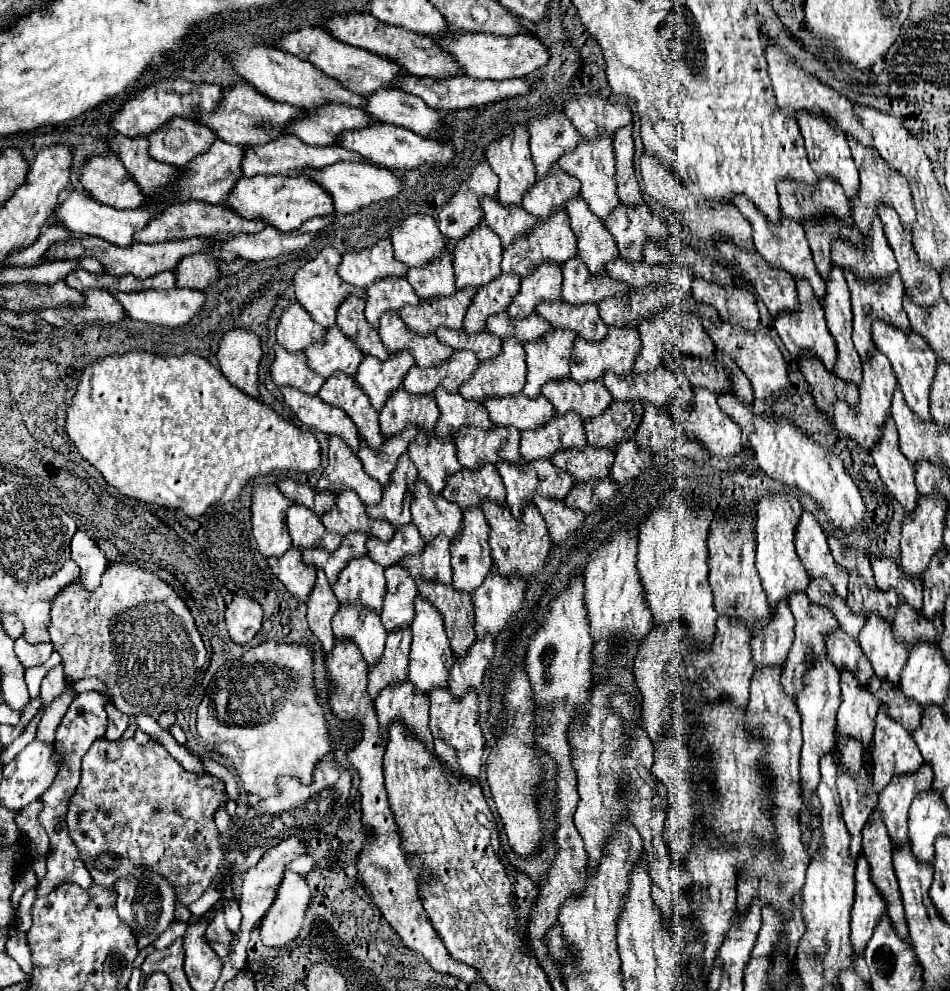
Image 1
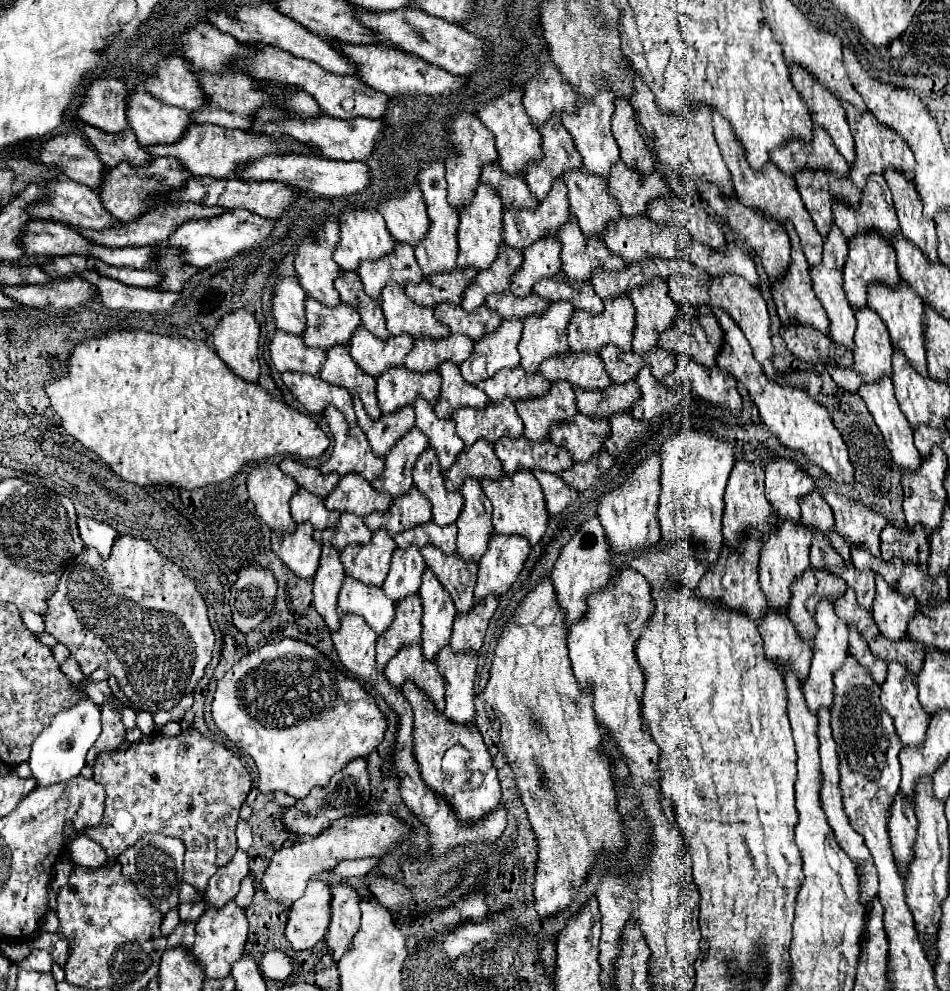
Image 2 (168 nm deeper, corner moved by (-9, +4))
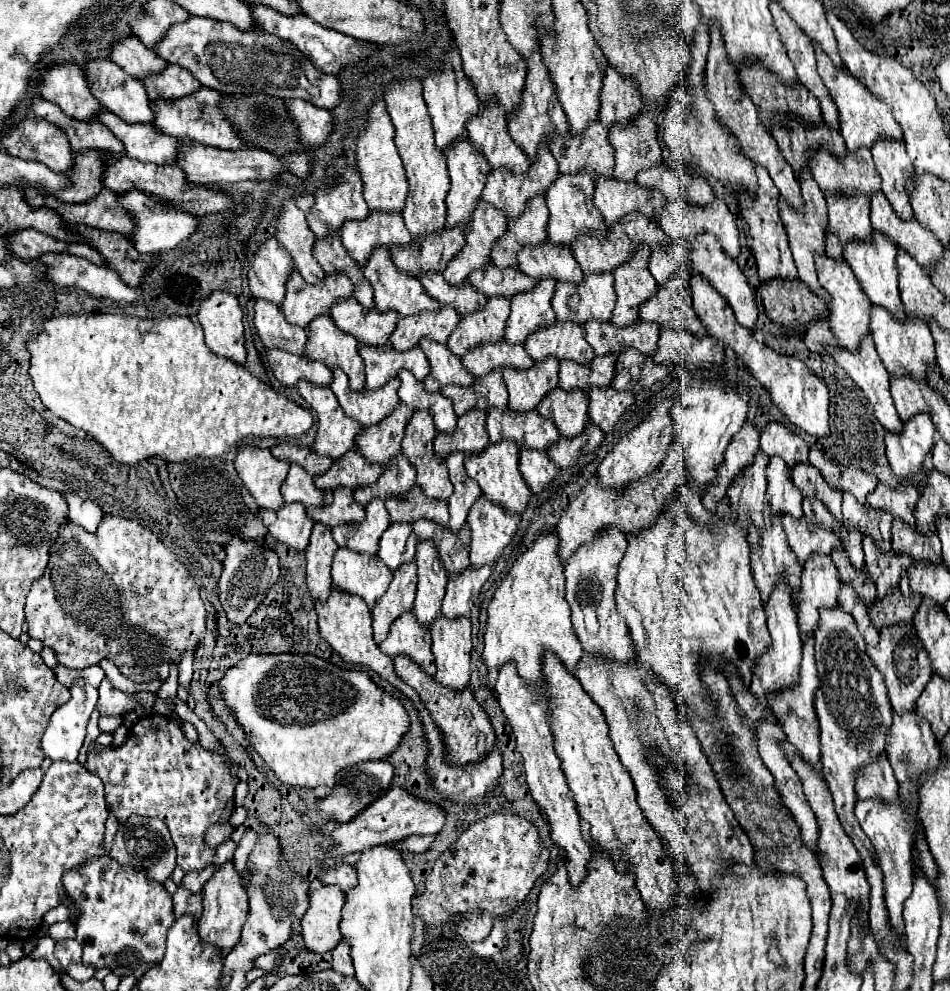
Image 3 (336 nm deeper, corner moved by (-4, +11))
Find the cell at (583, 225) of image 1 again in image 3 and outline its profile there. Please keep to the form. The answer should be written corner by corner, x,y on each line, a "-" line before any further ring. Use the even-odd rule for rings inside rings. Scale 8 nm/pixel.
600,120
590,124
582,136
554,136
550,152
554,154
562,174
578,174
584,170
594,178
612,178
614,150
608,142
608,128

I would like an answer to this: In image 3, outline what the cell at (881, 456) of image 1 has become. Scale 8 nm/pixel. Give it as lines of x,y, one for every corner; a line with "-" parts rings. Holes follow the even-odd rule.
870,336
862,340
858,354
848,352
848,350
844,350
844,348
830,348
830,354
832,354
832,358
846,370
846,374
862,388
862,392
864,392
866,398
870,400
870,404
872,404
872,408
874,408
874,414
876,414
878,422
884,426
884,430
898,436
898,432
902,432
902,426
904,426
904,424
902,424
902,420
900,420
900,416
898,416
898,412
896,412
896,408
894,408
892,396
890,396
890,376
888,376
888,372
886,372
886,368
884,368
884,364
882,364
882,360
880,360
880,356
878,356
878,352
876,352
874,342
870,340

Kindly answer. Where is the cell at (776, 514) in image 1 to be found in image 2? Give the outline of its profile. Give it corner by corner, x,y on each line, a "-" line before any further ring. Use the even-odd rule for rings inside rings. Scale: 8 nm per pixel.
777,457
765,467
765,493
767,493
769,503
775,505
779,519
793,519
793,515
797,515
797,519
793,521
799,521
799,499
807,495
813,487
815,487
813,479
791,459

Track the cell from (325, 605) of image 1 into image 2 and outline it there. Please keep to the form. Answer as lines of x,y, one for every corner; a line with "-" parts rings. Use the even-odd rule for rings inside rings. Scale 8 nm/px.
323,543
319,569
313,577
313,595
315,609
325,619
331,631
339,629
339,613
337,613
337,595
343,583
343,565
339,561
339,551
331,543

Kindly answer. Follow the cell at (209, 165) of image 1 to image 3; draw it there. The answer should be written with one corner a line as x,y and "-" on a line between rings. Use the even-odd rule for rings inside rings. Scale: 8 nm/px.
104,150
78,152
70,174
72,188
60,190
54,196
62,202
78,202
78,204
92,200
102,190
102,156
106,156

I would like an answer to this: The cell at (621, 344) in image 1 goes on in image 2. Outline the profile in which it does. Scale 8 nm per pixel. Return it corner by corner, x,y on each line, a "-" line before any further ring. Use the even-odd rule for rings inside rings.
625,295
613,297
613,299
605,299
605,307
599,315
589,315
587,311
575,309
569,325
567,325
567,341
571,351
601,351
603,345
613,343
617,347
621,347
623,351
631,351
631,335
633,335
633,327
635,327
635,309
631,305
631,299

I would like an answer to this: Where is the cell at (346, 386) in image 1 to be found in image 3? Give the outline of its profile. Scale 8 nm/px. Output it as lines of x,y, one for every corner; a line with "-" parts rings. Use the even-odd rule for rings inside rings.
318,316
308,326
306,356
310,360
324,362
328,368
342,368
348,374
350,388
354,392
364,390
364,372
354,336
342,332
330,316

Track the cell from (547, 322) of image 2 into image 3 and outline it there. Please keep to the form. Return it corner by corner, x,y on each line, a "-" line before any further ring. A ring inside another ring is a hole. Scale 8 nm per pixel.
546,278
540,280
532,292
516,294
510,300
512,312
510,320
506,322
506,342
524,344
530,334
556,322
552,310
554,286
556,286
554,278

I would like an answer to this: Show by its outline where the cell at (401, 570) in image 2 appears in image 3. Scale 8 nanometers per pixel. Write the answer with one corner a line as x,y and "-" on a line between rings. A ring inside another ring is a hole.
390,524
380,538
378,558
382,560
382,564
386,564
386,568
396,572
402,564
414,562
416,544
418,538
414,536
410,524

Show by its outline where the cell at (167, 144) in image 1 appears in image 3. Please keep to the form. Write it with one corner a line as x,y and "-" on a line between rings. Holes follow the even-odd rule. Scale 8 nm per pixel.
90,60
84,70
92,84
92,94
102,102
106,110
112,110
118,118
126,120
128,124
146,124
146,122
152,124
154,122
154,112
146,96
146,88
140,80
128,76
122,68
118,68
110,60

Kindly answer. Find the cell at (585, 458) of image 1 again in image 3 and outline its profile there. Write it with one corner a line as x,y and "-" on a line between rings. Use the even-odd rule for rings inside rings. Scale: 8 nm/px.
556,388
536,410
542,418
550,418
562,436
578,436
584,432
586,422
590,422
588,396
584,390
564,392
562,388

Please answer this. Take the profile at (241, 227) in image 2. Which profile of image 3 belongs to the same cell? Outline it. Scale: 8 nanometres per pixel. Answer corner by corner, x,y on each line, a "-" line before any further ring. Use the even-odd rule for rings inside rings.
124,192
118,196
118,202
120,206
124,206
126,210
130,210
134,214
134,222
136,222
136,230
132,234
132,240
134,240
134,246
138,252
170,252
174,248
178,248
182,242
190,240
192,234
196,234
198,226
202,224
202,220
194,214
188,214
188,212
182,212
166,202
160,202
160,200
150,200
150,196
146,196
144,192

